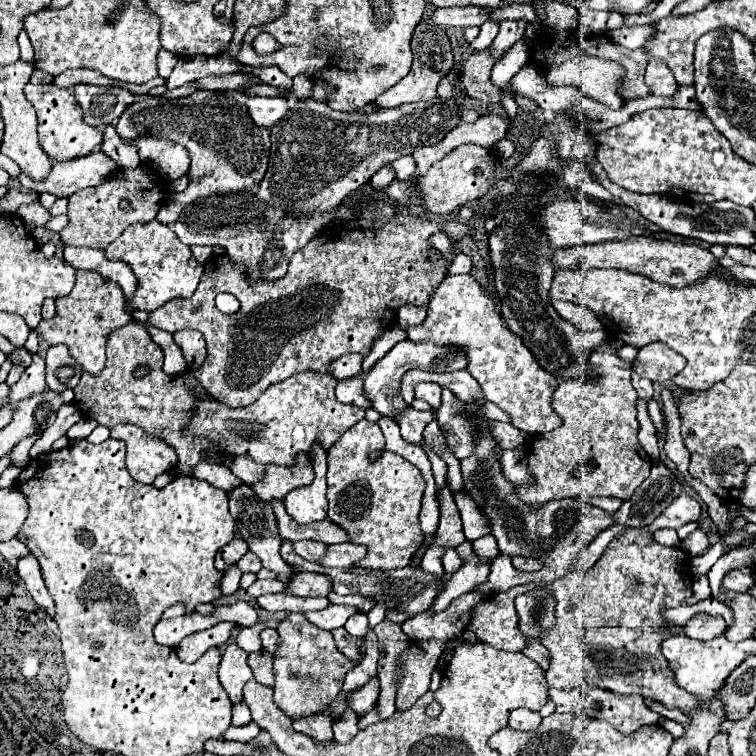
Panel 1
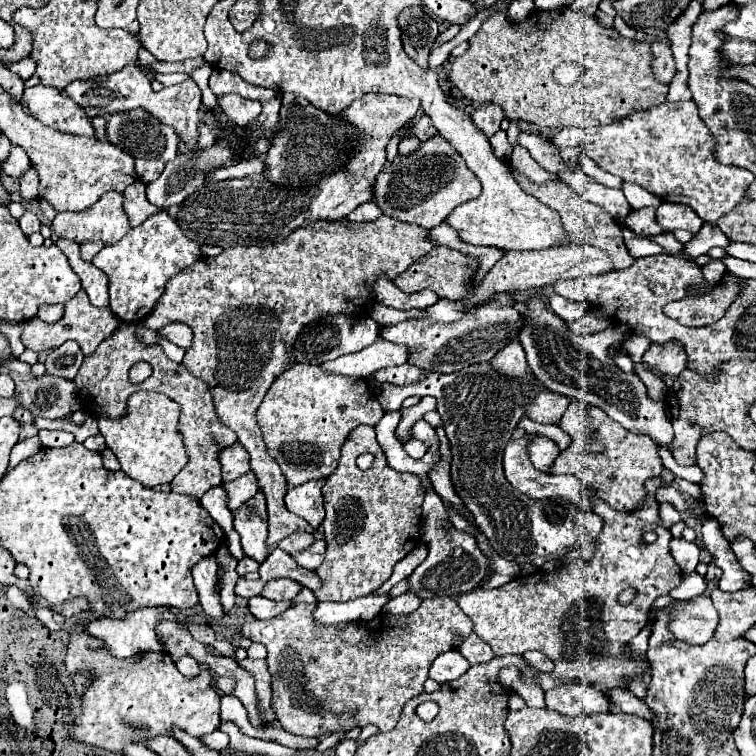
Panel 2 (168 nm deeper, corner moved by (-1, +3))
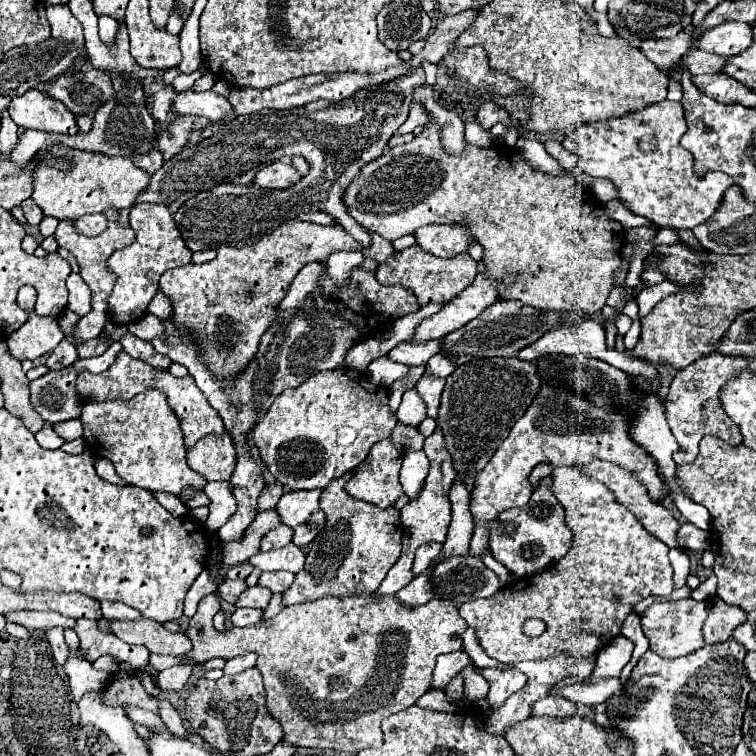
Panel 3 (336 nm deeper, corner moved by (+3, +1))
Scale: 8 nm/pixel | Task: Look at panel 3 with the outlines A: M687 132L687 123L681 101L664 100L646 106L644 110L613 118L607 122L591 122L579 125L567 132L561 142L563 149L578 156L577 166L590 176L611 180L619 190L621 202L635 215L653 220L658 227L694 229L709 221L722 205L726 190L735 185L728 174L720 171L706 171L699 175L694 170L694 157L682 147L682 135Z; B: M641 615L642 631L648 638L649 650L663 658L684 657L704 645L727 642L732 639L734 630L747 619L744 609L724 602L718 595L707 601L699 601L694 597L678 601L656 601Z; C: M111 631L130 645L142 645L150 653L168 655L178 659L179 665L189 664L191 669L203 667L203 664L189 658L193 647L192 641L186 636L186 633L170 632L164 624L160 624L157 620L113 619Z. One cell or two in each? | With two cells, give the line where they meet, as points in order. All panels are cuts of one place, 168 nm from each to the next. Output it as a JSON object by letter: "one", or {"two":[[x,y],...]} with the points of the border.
{"A":"one","B":{"two":[[707,601],[707,613],[701,627],[705,644]]},"C":"one"}

